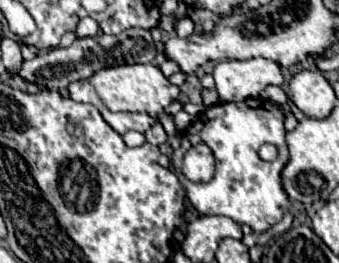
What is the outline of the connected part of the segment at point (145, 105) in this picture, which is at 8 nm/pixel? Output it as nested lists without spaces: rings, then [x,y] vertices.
[[[121,65],[121,67],[113,67],[113,69],[103,69],[101,73],[95,73],[89,83],[95,87],[97,95],[103,99],[103,103],[107,105],[109,111],[127,111],[127,113],[147,113],[151,115],[155,121],[159,121],[165,129],[165,133],[171,135],[179,135],[173,115],[169,115],[165,111],[165,107],[169,107],[173,101],[179,99],[181,89],[173,83],[169,83],[169,79],[163,77],[163,73],[155,67],[155,65]]]

